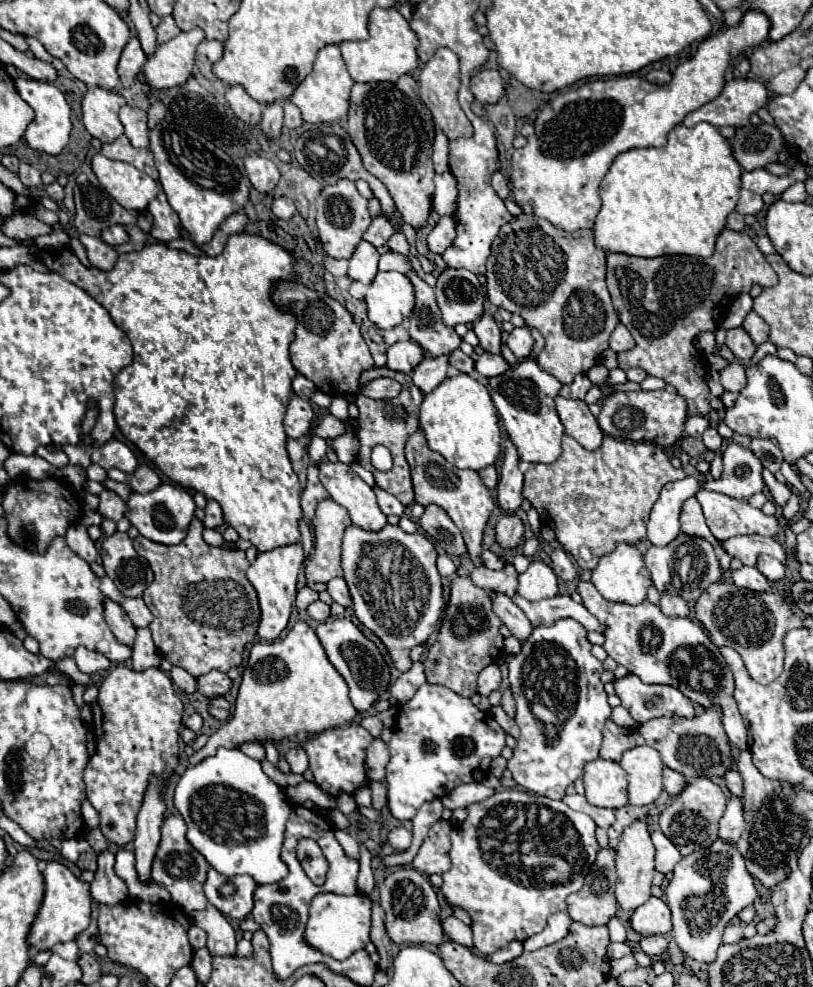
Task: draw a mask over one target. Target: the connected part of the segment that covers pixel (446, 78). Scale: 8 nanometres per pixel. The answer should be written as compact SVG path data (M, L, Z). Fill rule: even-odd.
M438 49L436 55L422 67L420 71L420 97L426 103L426 107L430 109L436 127L452 141L458 137L472 137L474 129L468 121L468 117L464 115L464 111L458 105L458 87L460 87L460 63L458 63L458 55L450 49Z

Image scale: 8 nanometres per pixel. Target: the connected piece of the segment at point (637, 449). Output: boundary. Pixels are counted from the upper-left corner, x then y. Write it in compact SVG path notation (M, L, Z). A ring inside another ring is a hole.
M570 435L562 437L562 455L550 463L526 463L520 461L520 471L524 473L524 497L532 503L532 507L538 511L540 521L556 531L558 543L574 555L578 565L582 569L594 569L598 565L598 559L602 555L612 553L618 543L630 543L636 545L646 539L646 523L648 515L652 511L652 505L656 503L660 489L666 483L684 479L684 471L672 467L668 455L662 447L654 443L634 443L634 441L618 441L610 435L604 437L602 445L596 451L586 451L582 445L578 445L576 439ZM582 551L590 551L588 557L584 557Z

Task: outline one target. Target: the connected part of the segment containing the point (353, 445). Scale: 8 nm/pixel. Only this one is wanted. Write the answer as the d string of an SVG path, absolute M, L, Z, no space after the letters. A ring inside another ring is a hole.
M354 423L348 425L346 435L340 435L332 441L332 447L336 449L336 455L342 463L352 463L358 455L358 441L356 441L356 433L354 433Z

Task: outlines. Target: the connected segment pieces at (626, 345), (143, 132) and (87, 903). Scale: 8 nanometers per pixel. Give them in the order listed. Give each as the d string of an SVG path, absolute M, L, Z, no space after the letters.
M618 323L618 327L616 327L614 333L610 335L610 349L614 349L616 353L620 353L620 351L632 349L634 345L636 345L636 343L634 343L630 331L628 331L622 323Z
M122 107L122 125L124 135L130 139L134 147L148 147L150 145L150 129L148 129L148 117L146 111L134 109L134 107Z
M50 859L46 861L46 869L42 871L42 877L44 877L44 899L30 931L30 943L36 951L52 949L60 941L76 939L78 933L88 927L90 911L92 911L90 883L76 877L66 865Z

